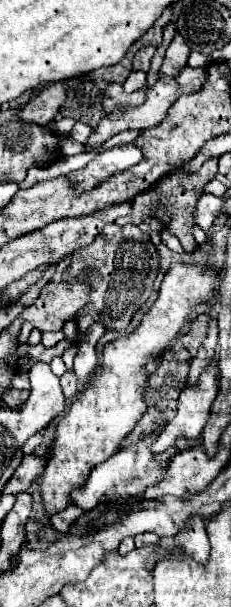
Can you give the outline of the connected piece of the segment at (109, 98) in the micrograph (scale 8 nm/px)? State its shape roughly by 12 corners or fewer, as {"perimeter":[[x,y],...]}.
{"perimeter":[[108,84],[102,106],[140,106],[144,90],[128,94],[122,84]]}

